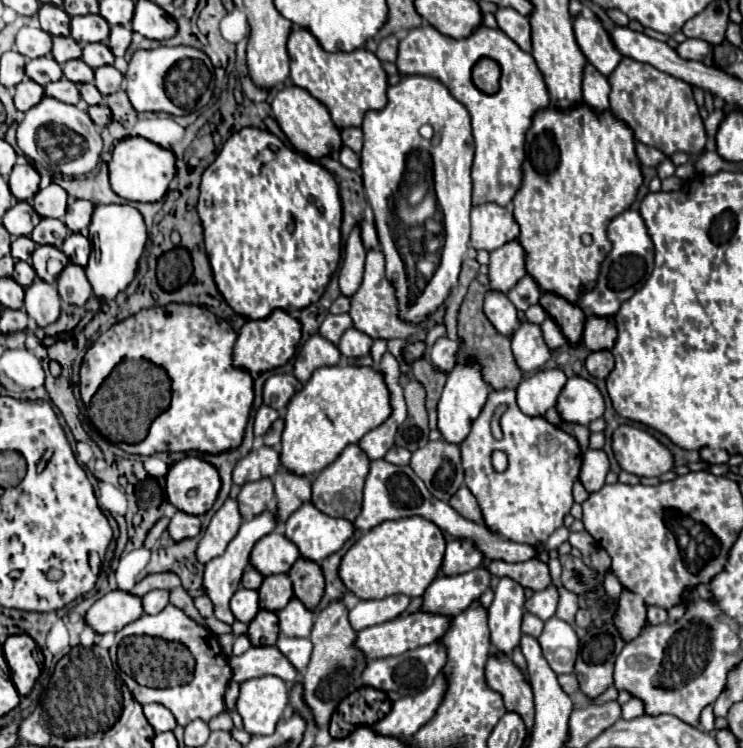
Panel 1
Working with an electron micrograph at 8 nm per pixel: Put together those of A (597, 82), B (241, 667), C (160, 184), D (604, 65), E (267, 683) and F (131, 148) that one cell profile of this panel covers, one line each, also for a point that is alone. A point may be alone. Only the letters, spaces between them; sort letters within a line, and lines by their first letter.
A
B
C F
D
E

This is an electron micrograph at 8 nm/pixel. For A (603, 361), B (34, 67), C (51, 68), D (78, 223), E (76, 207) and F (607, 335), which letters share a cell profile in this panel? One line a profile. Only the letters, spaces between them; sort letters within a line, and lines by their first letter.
A
B C
D E
F

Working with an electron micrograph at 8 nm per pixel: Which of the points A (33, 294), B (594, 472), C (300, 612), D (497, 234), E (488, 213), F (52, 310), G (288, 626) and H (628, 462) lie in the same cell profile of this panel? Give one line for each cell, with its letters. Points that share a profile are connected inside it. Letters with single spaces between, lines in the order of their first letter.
A F
B
C G
D E
H

